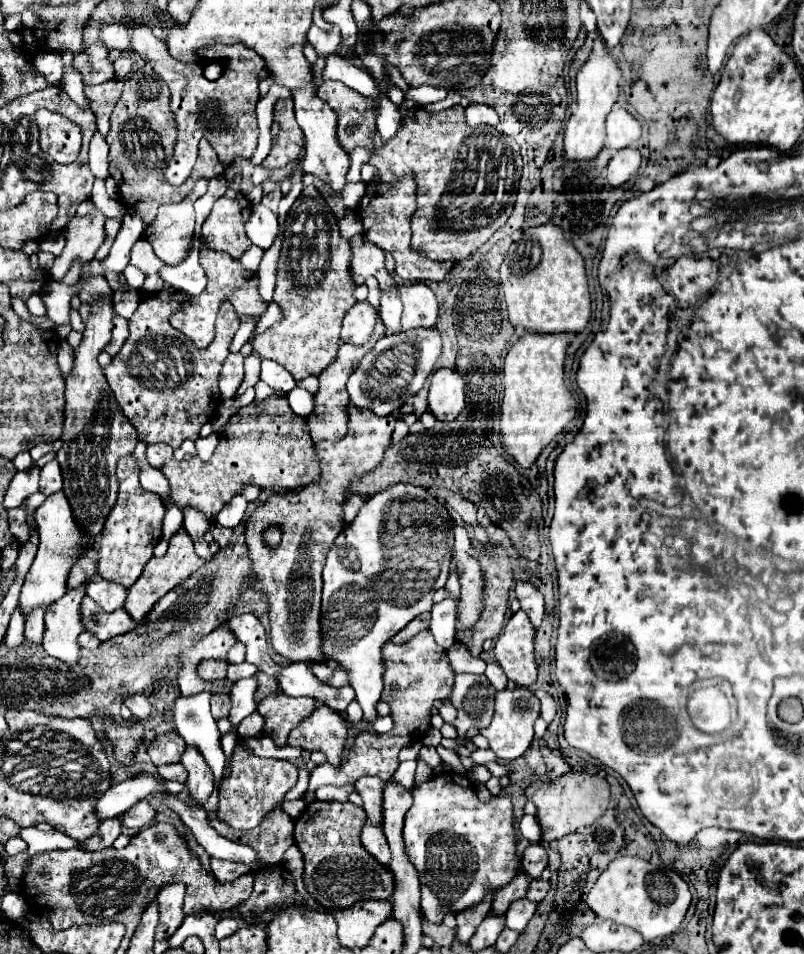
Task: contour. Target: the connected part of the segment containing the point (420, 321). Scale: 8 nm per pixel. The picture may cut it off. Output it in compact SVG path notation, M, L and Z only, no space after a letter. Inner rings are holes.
M392 276L388 280L378 280L382 292L390 292L392 288L400 294L400 300L404 304L402 312L402 330L410 330L416 326L434 326L438 318L438 302L434 292L422 284L398 284L392 282Z

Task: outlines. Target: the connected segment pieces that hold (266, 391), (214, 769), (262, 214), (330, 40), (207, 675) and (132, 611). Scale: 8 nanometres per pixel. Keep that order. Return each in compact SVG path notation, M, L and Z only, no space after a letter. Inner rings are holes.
M258 382L256 384L256 402L260 402L260 400L264 400L264 396L286 396L286 392L280 392L280 390L274 390L274 388L270 388L268 384L264 384L264 382Z
M202 692L192 698L178 698L172 706L172 714L178 734L204 756L206 766L214 774L214 782L218 782L224 772L226 756L220 744L222 734L210 714L210 694Z
M262 204L252 206L252 216L246 224L246 234L252 240L252 244L256 244L260 248L270 248L278 234L276 214Z
M312 26L308 30L308 42L318 52L318 62L314 64L314 84L318 88L320 86L320 68L324 68L324 54L328 54L328 50L336 50L338 48L338 44L340 44L340 30L334 28L332 32L324 32L318 26Z
M202 660L198 666L198 676L202 680L222 680L226 678L226 660Z
M180 528L176 534L172 534L168 552L166 552L162 558L152 558L152 560L144 566L142 576L130 586L128 598L126 598L126 604L124 604L124 610L126 610L134 620L138 620L138 622L144 620L144 614L152 608L154 602L158 602L158 598L162 598L168 590L172 590L174 586L178 586L178 584L182 582L182 578L188 578L194 570L202 568L202 566L208 564L208 562L210 562L210 560L196 556L190 534L188 534L184 528Z

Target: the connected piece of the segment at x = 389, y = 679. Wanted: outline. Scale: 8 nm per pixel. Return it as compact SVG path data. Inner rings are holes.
M420 632L418 636L414 636L410 642L406 644L392 644L386 642L382 646L382 654L384 654L384 690L382 690L382 700L388 702L390 710L392 710L392 718L394 718L394 728L386 734L360 734L356 738L356 744L350 752L350 758L344 760L344 766L336 768L336 766L316 766L310 772L310 786L308 792L304 794L304 800L310 804L316 800L314 790L318 790L320 786L332 784L332 786L342 786L346 784L346 780L358 780L362 776L378 776L382 780L390 780L392 774L396 772L400 760L398 760L398 752L420 740L422 734L426 736L426 732L432 728L432 704L438 698L450 698L452 690L454 690L454 678L456 672L452 670L446 650L442 646L438 646L432 638L432 634Z

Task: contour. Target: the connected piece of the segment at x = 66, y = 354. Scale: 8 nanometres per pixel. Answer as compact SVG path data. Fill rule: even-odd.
M60 342L58 346L58 364L60 364L62 378L66 378L74 368L74 350L66 342Z

